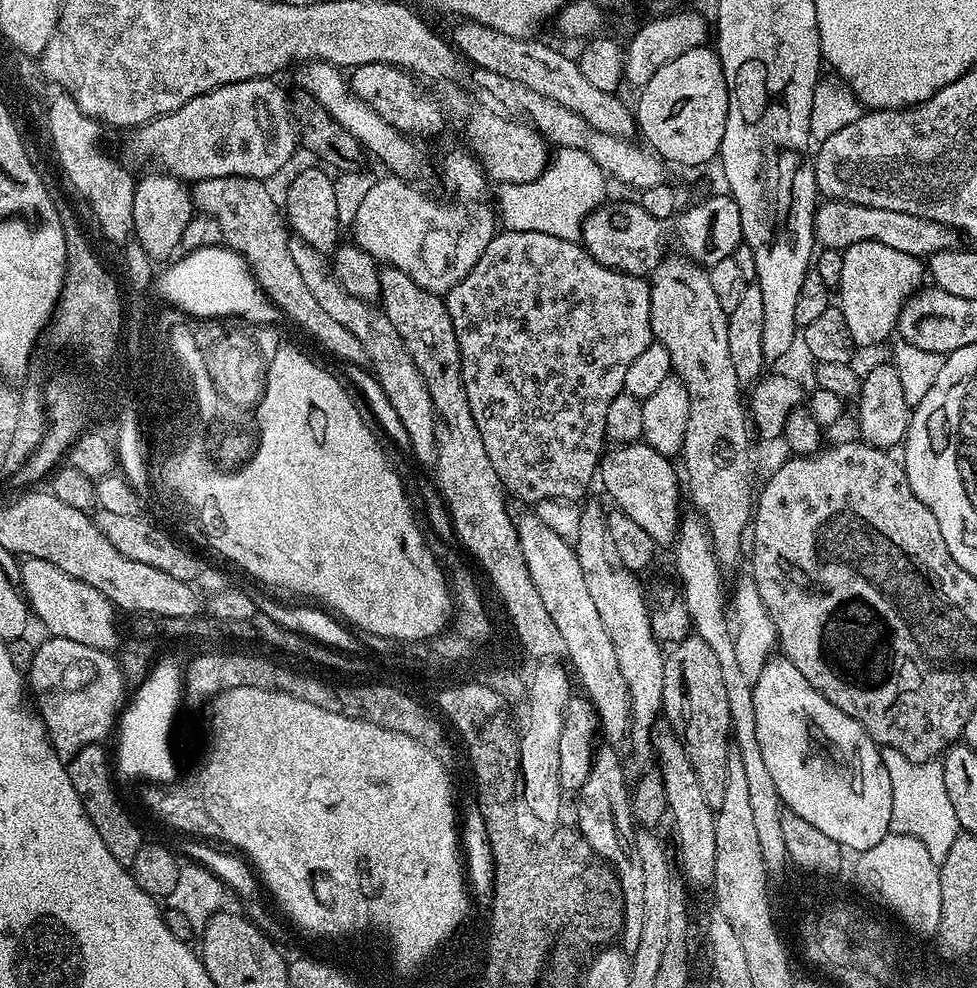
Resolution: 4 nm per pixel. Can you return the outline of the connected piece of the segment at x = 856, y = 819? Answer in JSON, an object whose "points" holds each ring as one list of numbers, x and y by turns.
{"points":[[776,659,765,663,762,674,752,685,752,693,758,750,762,750,762,759,774,778,774,786,778,786,783,807,798,814,798,818,806,818,806,822,822,830,822,834,834,838,841,849,853,848,853,853,859,854,870,850,870,846,878,846,892,826,890,774,880,757,880,748,853,716,842,714,834,702,810,686,794,662]]}

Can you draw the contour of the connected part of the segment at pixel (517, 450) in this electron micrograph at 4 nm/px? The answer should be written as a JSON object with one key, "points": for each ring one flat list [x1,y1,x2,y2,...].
{"points":[[509,230,497,231,490,246,482,250,482,258,478,258,474,270,470,270,470,274,466,274,466,278,462,278,458,286,447,292,446,303,460,347,462,382,466,398,470,402,470,414,474,414,478,434,482,434,482,446,486,446,486,454,494,466,497,478,511,495,513,492,518,499,530,502,576,502,591,486,592,480,594,484,598,476,600,458,606,452,606,410,610,410,610,402,614,402,617,394,624,391,624,379,626,370,630,370,630,362,634,362,634,358,638,358,638,354,642,354,646,346,654,343,650,322,651,301,652,289,647,279,607,268,584,249,583,243,555,237,554,234]]}

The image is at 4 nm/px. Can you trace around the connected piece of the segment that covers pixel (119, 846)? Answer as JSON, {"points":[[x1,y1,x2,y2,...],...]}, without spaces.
{"points":[[88,744,85,748,79,748,76,755,67,761,66,767,70,774,70,782,74,790,78,790,90,822,94,822,94,830,98,830,102,842,106,842,106,850,110,850,110,854,114,854,114,858,118,858,120,864,131,866,138,850,146,842,146,836,140,833,139,826,124,809,124,804,112,785,113,769,108,769,108,756,102,749,100,744]]}

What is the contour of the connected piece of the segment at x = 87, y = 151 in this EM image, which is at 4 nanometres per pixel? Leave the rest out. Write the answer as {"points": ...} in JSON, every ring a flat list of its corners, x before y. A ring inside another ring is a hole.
{"points":[[59,94,47,105,50,126,47,135,52,135,52,144,56,147,56,156,64,167,70,183,76,187,76,192,92,207,92,216,98,227,104,231,104,236,114,243,124,246,133,239,134,233,134,190,136,180,131,176,110,153,104,152,100,145,102,125,93,116,87,116,67,94]]}

